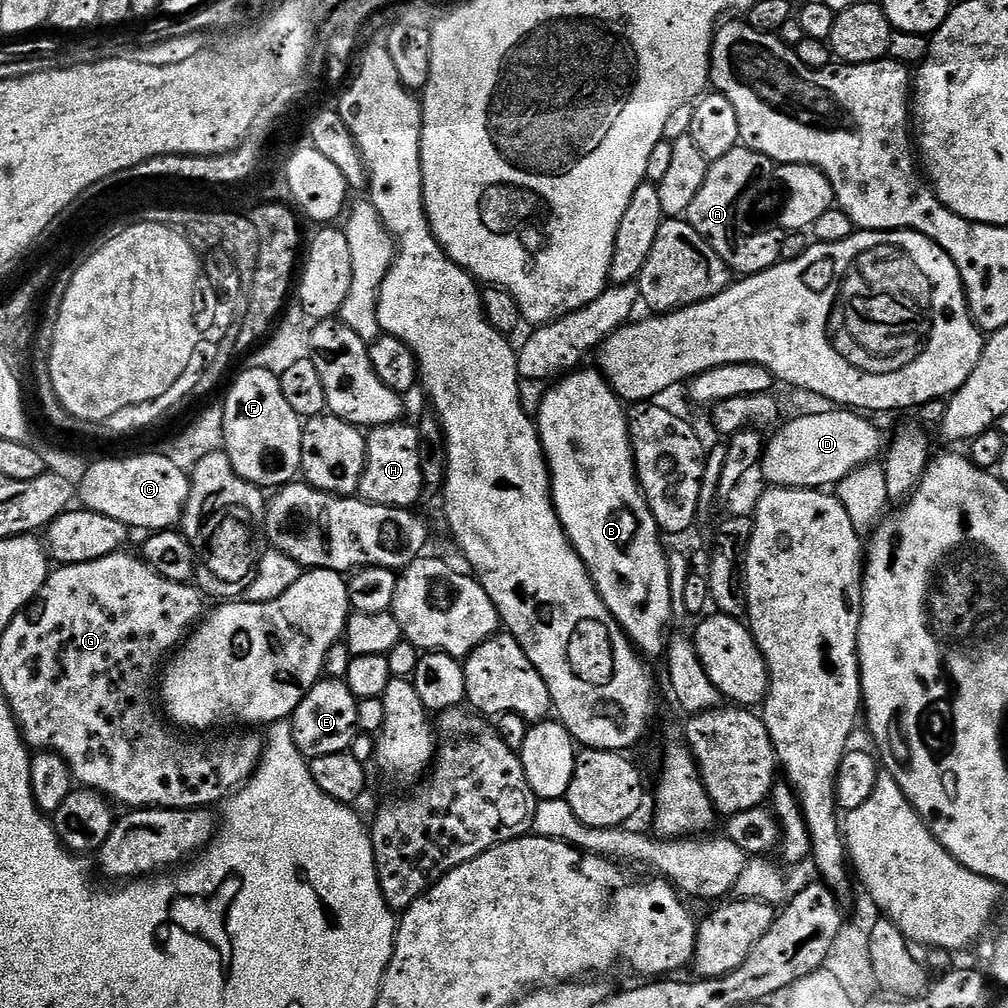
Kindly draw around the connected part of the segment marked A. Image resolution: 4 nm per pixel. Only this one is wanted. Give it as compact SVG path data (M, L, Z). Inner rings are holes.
M738 146L730 150L730 154L709 163L706 182L702 182L702 190L698 190L686 213L688 224L694 226L694 230L714 246L729 269L733 273L740 272L736 274L741 277L753 276L781 261L782 242L786 235L784 229L779 226L755 228L752 224L744 224L752 212L752 203L771 180L774 180L772 159Z

